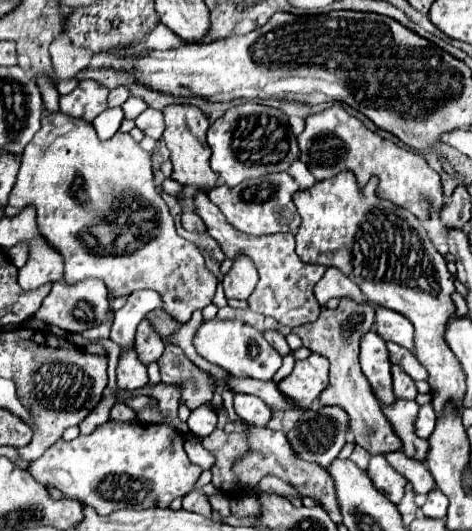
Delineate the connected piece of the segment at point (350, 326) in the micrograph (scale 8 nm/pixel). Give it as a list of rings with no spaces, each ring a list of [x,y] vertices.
[[[341,299],[337,309],[323,307],[319,317],[305,327],[295,327],[293,331],[303,339],[303,345],[309,347],[313,353],[321,353],[331,361],[329,385],[319,395],[319,405],[339,405],[347,411],[351,431],[355,435],[355,443],[367,449],[371,455],[401,451],[403,443],[393,431],[391,423],[383,415],[369,381],[365,379],[359,367],[359,339],[373,327],[375,321],[375,307],[365,303],[357,303],[353,299]]]

